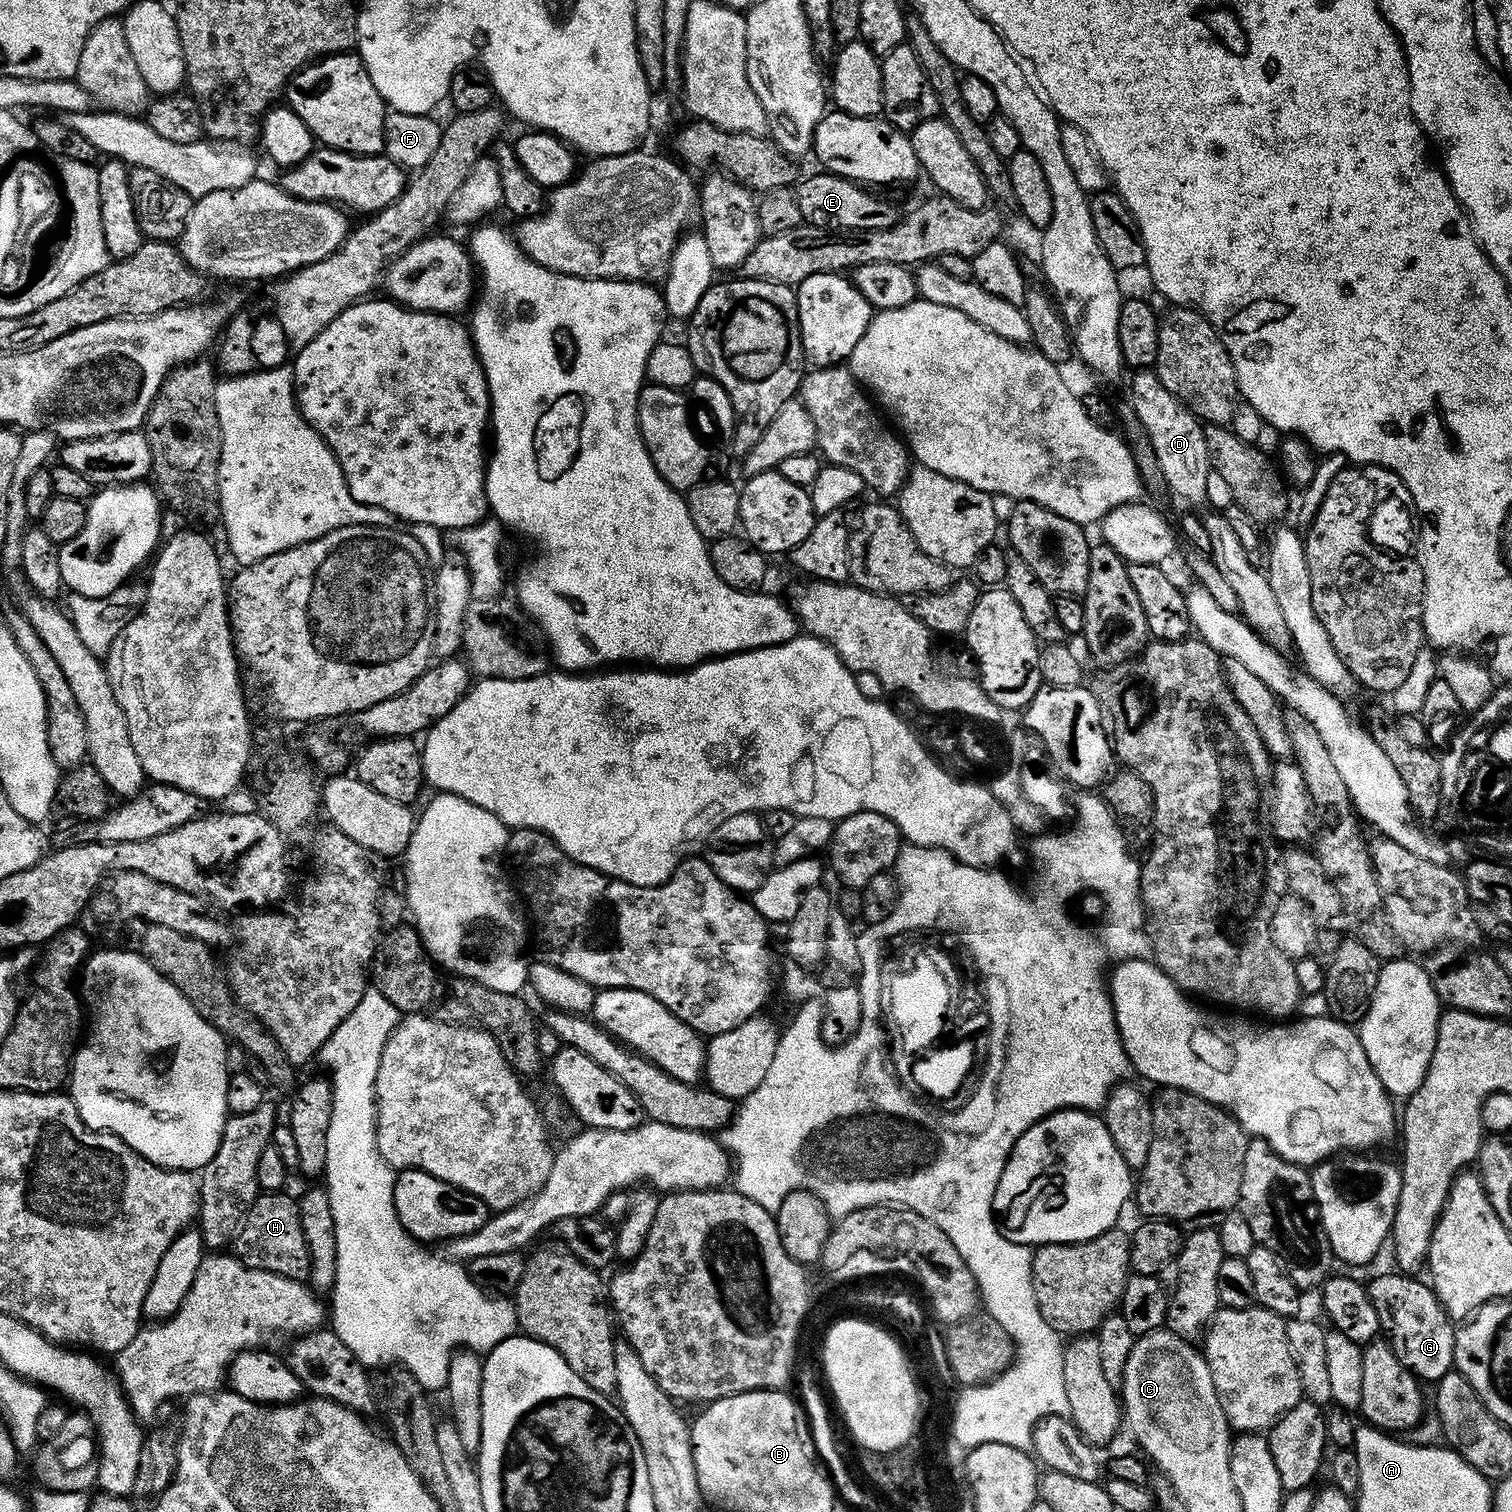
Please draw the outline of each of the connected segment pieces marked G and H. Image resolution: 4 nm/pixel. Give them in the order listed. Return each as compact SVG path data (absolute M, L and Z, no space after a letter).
M1394 1270L1367 1281L1368 1298L1378 1316L1381 1333L1398 1361L1415 1378L1426 1382L1440 1380L1454 1366L1454 1322L1446 1315L1432 1288L1417 1277Z
M284 1190L261 1191L256 1201L250 1206L243 1224L236 1231L234 1255L248 1268L266 1270L282 1278L304 1282L311 1274L311 1256L307 1250L306 1239L302 1234L297 1197L287 1196L286 1193L287 1191Z

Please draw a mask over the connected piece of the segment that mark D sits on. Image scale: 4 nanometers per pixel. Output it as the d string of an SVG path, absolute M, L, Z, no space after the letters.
M1136 370L1132 375L1132 413L1136 416L1137 425L1148 438L1148 445L1158 458L1167 491L1176 496L1185 496L1192 504L1205 503L1206 476L1210 469L1204 424L1197 420L1195 414L1183 404L1162 382L1154 370Z

